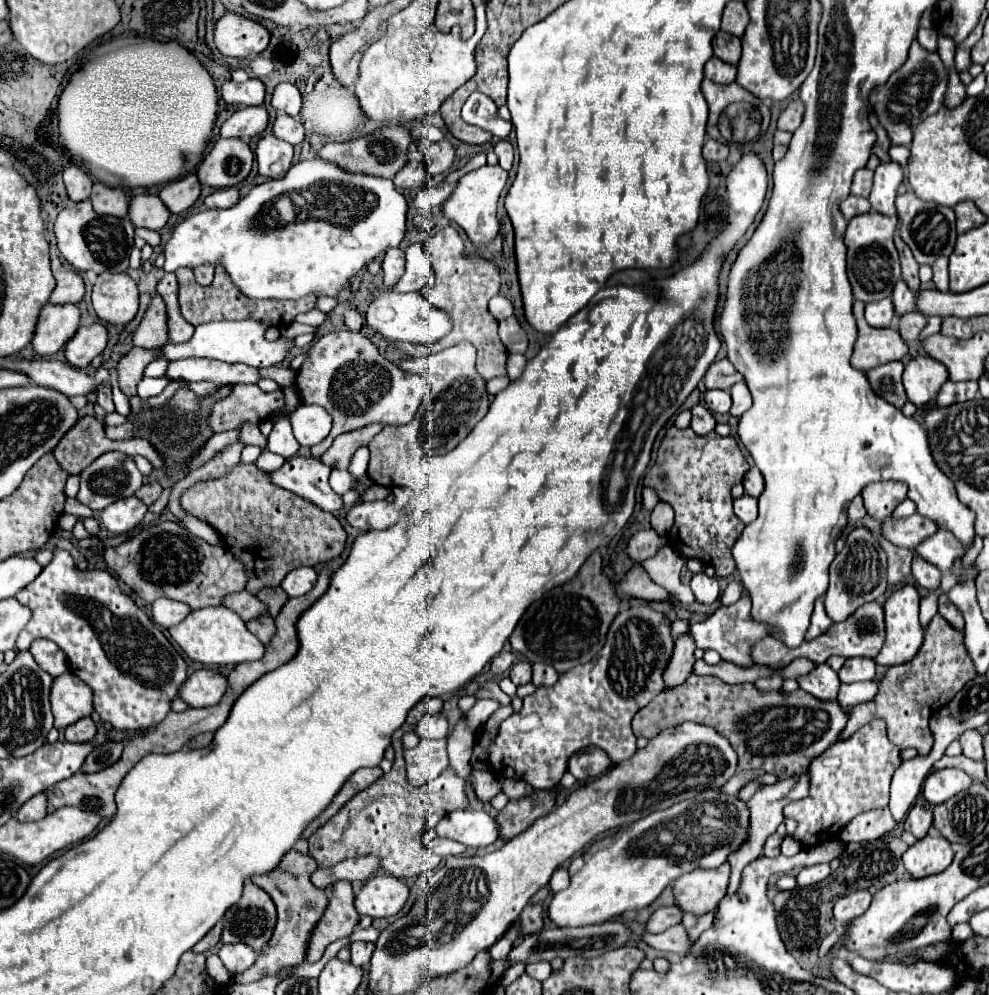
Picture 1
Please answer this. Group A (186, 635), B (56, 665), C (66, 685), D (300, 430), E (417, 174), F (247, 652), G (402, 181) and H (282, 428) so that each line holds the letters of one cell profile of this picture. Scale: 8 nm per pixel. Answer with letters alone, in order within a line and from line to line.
A F
B
C
D
E G
H

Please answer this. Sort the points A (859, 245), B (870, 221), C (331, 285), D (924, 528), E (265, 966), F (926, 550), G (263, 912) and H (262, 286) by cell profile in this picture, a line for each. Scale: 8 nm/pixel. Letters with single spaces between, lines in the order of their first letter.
A B
C H
D
E
F
G

